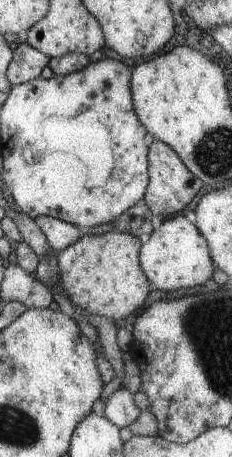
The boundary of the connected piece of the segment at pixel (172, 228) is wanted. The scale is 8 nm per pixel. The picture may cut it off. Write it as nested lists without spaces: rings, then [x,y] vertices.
[[[181,215],[167,218],[158,229],[150,233],[149,240],[140,247],[139,261],[151,287],[161,291],[177,291],[177,289],[203,285],[203,283],[212,283],[213,271],[216,269],[207,240],[199,233],[195,224]]]

